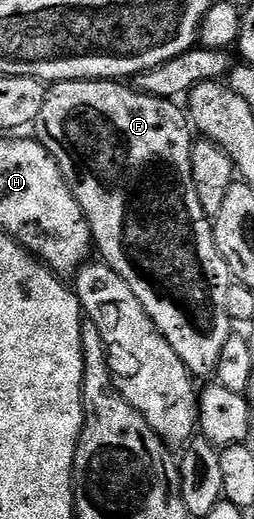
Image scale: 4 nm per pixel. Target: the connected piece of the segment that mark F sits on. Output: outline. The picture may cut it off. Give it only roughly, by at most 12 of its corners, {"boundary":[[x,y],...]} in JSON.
{"boundary":[[47,90],[33,134],[195,377],[232,276],[173,99]]}

